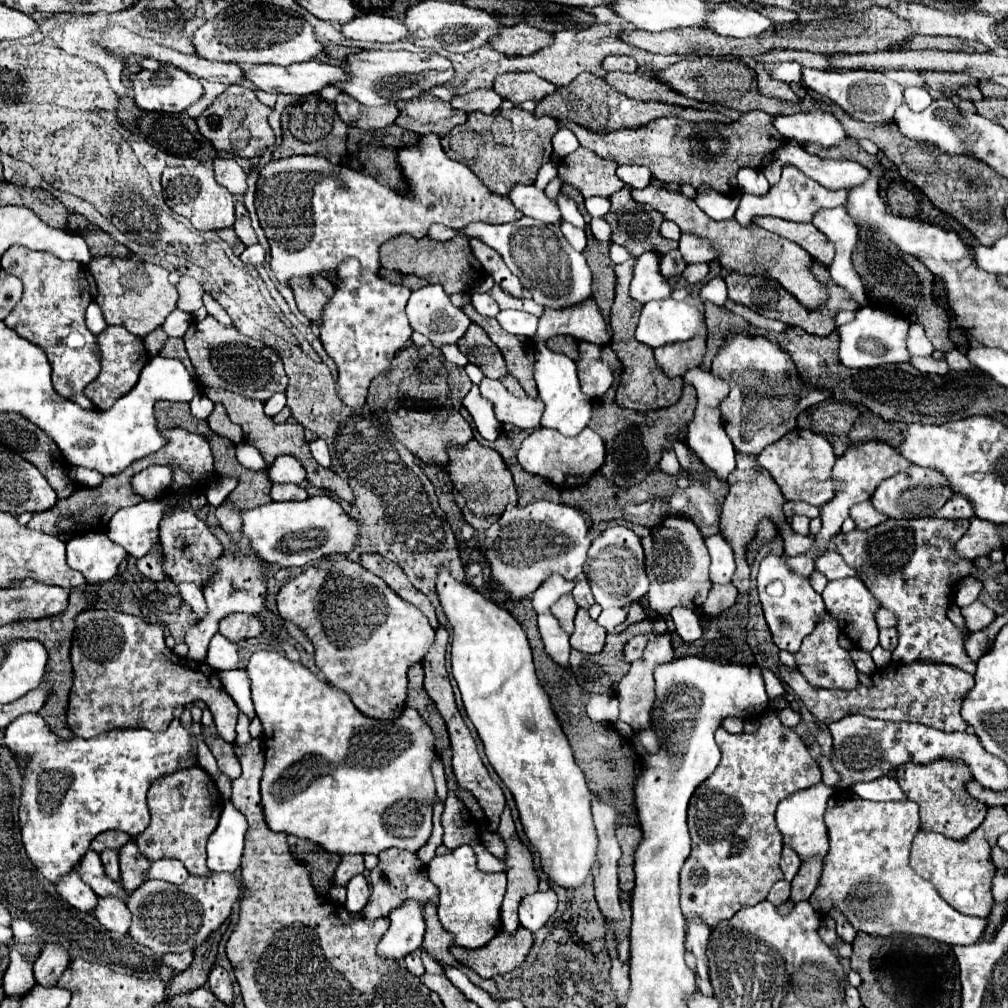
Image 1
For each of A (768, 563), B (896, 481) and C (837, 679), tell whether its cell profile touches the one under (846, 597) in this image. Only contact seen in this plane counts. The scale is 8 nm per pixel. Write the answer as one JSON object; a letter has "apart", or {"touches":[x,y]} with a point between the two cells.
{"A":{"touches":[823,603]},"B":"apart","C":{"touches":[835,621]}}

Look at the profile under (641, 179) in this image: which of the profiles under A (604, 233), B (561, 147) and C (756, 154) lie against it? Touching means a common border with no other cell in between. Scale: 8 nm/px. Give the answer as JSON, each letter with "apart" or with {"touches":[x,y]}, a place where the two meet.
{"A":"apart","B":"apart","C":{"touches":[641,165]}}

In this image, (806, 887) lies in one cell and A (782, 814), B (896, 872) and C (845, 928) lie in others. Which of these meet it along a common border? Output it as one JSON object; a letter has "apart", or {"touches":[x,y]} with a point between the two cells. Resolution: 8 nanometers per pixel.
{"A":{"touches":[805,861]},"B":{"touches":[818,881]},"C":"apart"}

